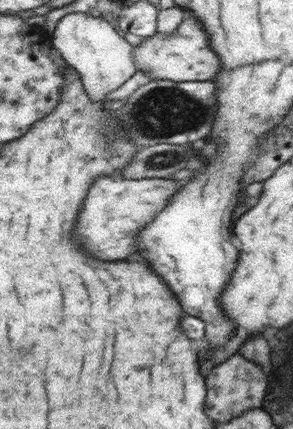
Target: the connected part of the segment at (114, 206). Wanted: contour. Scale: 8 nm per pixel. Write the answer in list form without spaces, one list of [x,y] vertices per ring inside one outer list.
[[[100,175],[91,185],[79,213],[77,241],[81,241],[81,245],[85,245],[89,253],[93,253],[93,257],[101,257],[101,261],[133,258],[138,253],[138,233],[149,225],[158,213],[164,211],[182,185],[183,182],[172,178],[125,179]]]

